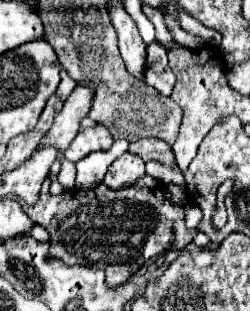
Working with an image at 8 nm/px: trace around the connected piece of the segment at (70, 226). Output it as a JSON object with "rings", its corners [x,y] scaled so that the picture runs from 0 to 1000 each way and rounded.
{"rings":[[[572,566],[540,598],[492,605],[492,611],[444,611],[444,605],[372,605],[372,611],[268,611],[252,637],[196,624],[196,579],[164,598],[164,637],[132,662],[92,662],[108,695],[172,727],[196,746],[196,830],[244,836],[260,849],[332,849],[332,855],[388,855],[396,868],[420,868],[428,913],[468,920],[492,913],[508,894],[524,894],[588,836],[628,830],[652,804],[692,797],[724,804],[740,797],[788,752],[788,740],[748,740],[732,714],[732,669],[692,662],[660,637],[660,598],[628,585],[604,566]]]}

